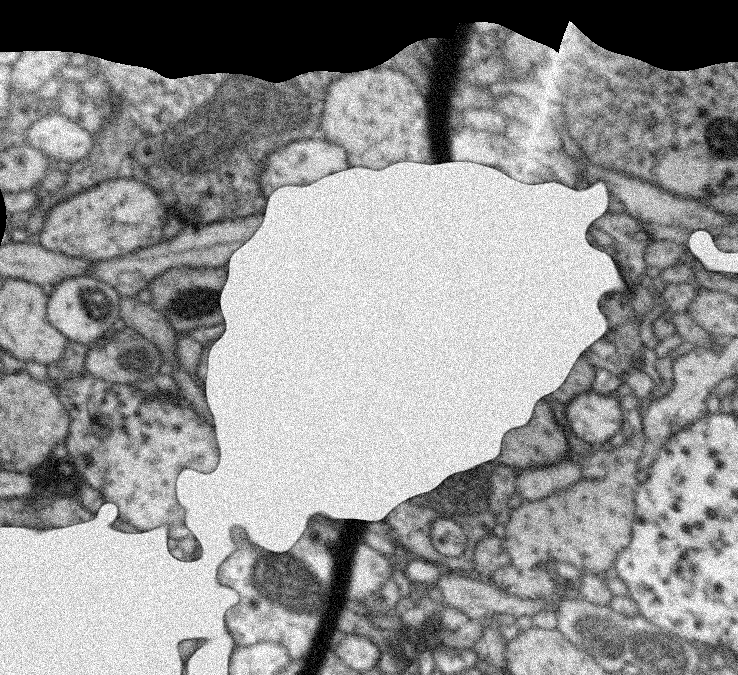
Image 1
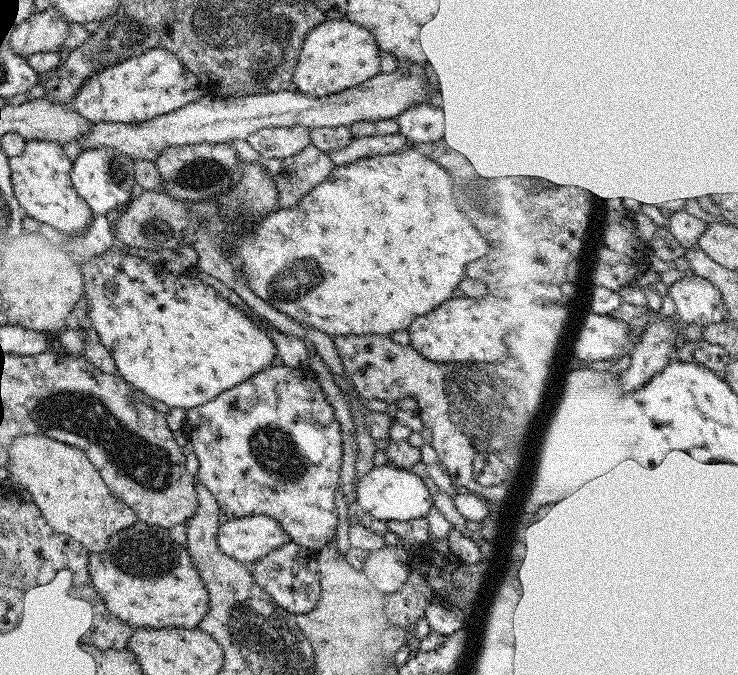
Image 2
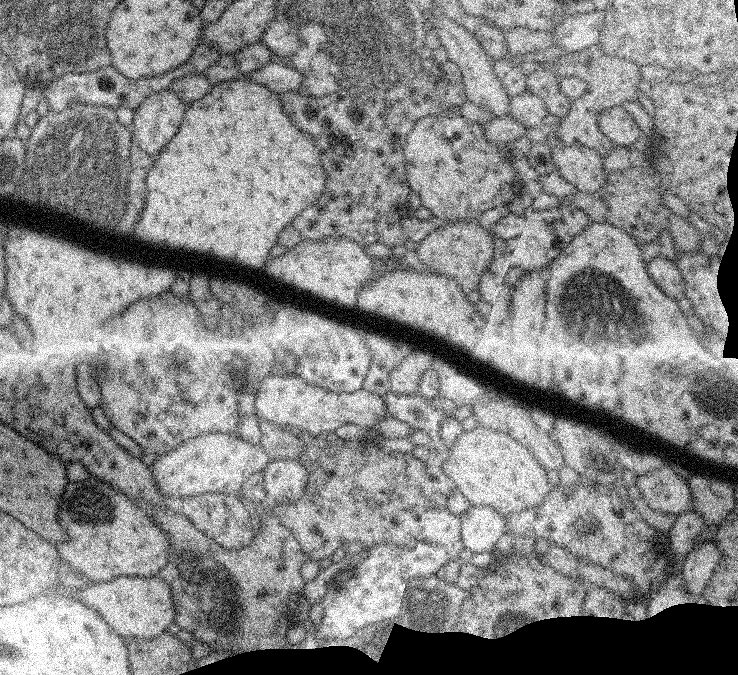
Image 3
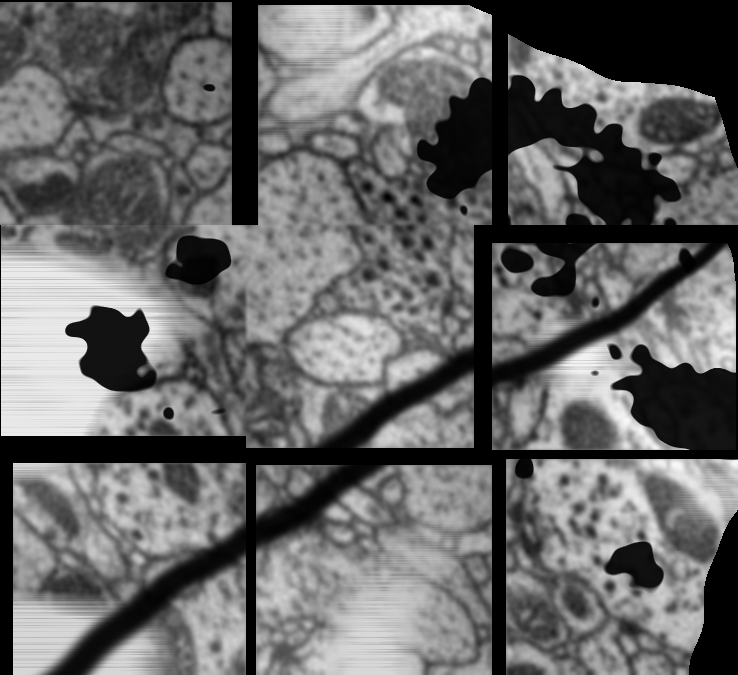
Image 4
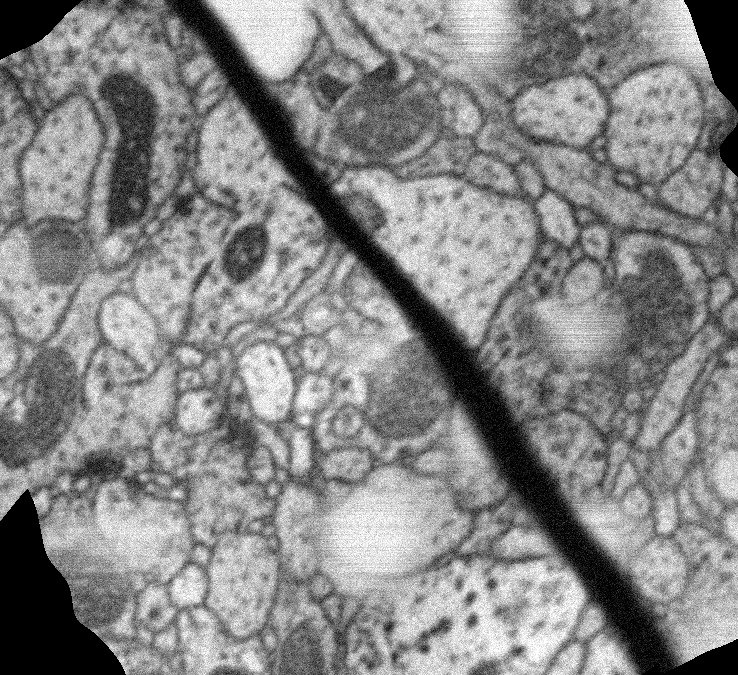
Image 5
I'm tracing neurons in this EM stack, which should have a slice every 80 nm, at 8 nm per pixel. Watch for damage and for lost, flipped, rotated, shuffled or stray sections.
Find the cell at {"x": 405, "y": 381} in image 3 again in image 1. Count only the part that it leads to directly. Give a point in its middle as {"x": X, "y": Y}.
{"x": 490, "y": 554}

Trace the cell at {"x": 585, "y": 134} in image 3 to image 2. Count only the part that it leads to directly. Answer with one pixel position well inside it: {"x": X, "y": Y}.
{"x": 684, "y": 228}

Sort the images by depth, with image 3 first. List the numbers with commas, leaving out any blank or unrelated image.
3, 4, 5, 2, 1

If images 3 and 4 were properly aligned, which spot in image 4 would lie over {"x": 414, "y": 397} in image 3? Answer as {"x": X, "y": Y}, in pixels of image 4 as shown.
{"x": 370, "y": 494}

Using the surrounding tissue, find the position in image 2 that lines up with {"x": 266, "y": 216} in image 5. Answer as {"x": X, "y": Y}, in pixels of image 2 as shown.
{"x": 255, "y": 411}

